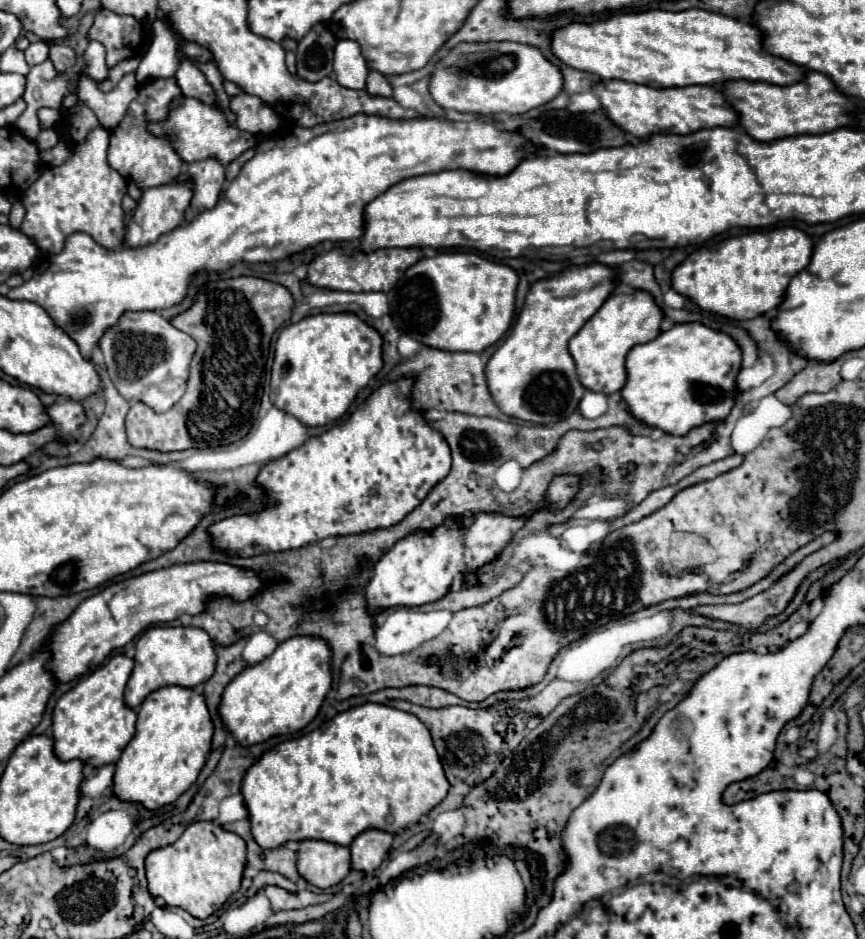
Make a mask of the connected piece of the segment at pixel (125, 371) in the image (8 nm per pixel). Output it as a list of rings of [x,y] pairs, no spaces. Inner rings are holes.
[[[126,311],[116,325],[106,329],[106,333],[98,341],[98,347],[102,349],[110,379],[124,399],[138,399],[160,413],[160,411],[166,411],[172,405],[176,405],[176,401],[182,397],[182,393],[186,389],[190,357],[194,355],[194,339],[188,337],[186,333],[174,329],[160,313],[156,313],[156,311]]]

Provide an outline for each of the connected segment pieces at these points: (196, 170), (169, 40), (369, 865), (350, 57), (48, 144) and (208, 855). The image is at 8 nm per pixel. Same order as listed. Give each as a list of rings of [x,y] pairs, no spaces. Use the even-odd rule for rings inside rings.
[[[196,161],[194,165],[188,165],[186,175],[194,179],[194,197],[192,205],[198,211],[212,209],[218,203],[218,197],[224,189],[224,167],[218,165],[218,161]]]
[[[164,19],[154,21],[152,33],[154,39],[150,43],[150,49],[146,51],[146,55],[140,61],[140,67],[136,69],[136,77],[140,83],[174,77],[180,65],[180,59],[176,57],[176,39]]]
[[[380,829],[362,831],[350,845],[352,851],[352,867],[372,873],[380,867],[386,853],[392,847],[392,833]]]
[[[338,41],[334,49],[336,81],[346,89],[364,89],[368,67],[356,41]]]
[[[42,129],[42,133],[36,139],[36,145],[40,149],[52,149],[58,141],[60,141],[60,137],[58,137],[58,131],[56,129]]]
[[[196,821],[184,829],[172,845],[154,849],[146,857],[146,879],[152,897],[160,897],[166,905],[176,905],[192,917],[206,919],[216,913],[226,899],[240,889],[246,863],[246,843],[236,833],[224,831],[220,825]]]

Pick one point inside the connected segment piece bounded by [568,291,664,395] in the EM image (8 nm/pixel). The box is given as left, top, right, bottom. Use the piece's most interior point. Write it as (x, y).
(599, 349)

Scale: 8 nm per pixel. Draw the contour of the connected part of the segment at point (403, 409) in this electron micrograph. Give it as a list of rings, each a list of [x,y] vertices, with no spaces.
[[[402,381],[402,385],[386,383],[374,391],[346,423],[312,437],[306,445],[292,449],[282,459],[270,461],[260,471],[258,483],[268,491],[272,505],[256,515],[236,515],[212,525],[210,533],[214,545],[234,555],[250,557],[268,551],[298,549],[330,535],[340,537],[384,529],[402,521],[402,517],[418,507],[422,497],[426,497],[426,493],[450,471],[450,449],[446,449],[446,441],[418,417],[418,411],[410,409],[408,397],[410,385],[406,385],[406,381]]]

